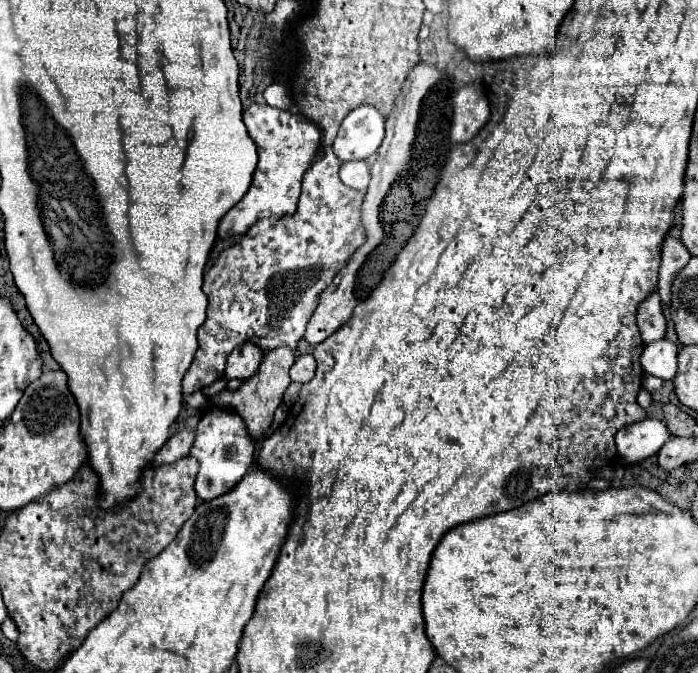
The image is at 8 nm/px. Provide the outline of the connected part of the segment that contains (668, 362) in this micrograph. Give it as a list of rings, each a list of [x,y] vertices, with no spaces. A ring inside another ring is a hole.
[[[670,339],[654,341],[654,343],[646,345],[642,351],[642,357],[640,357],[642,369],[648,375],[660,377],[664,381],[672,379],[678,369],[676,367],[676,353],[678,353],[678,347]]]

